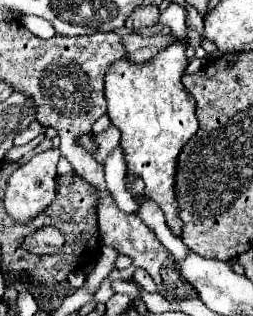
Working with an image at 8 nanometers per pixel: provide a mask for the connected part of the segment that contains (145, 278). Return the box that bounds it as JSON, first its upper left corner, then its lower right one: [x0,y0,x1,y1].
[133,268,158,293]

